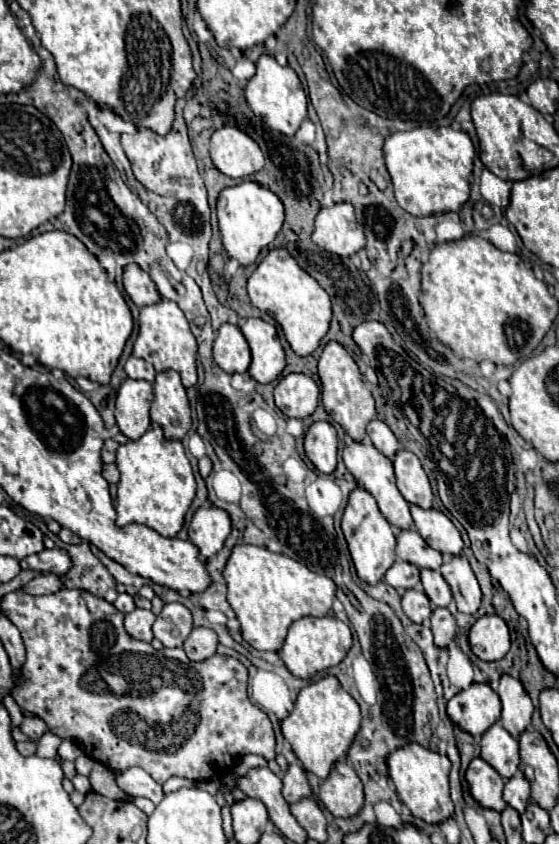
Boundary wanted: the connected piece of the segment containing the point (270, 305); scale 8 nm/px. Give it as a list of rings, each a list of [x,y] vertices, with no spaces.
[[[271,250],[251,274],[247,290],[251,304],[277,320],[285,340],[297,356],[309,356],[317,350],[321,338],[329,330],[331,300],[327,292],[305,270],[301,270],[287,250]]]

